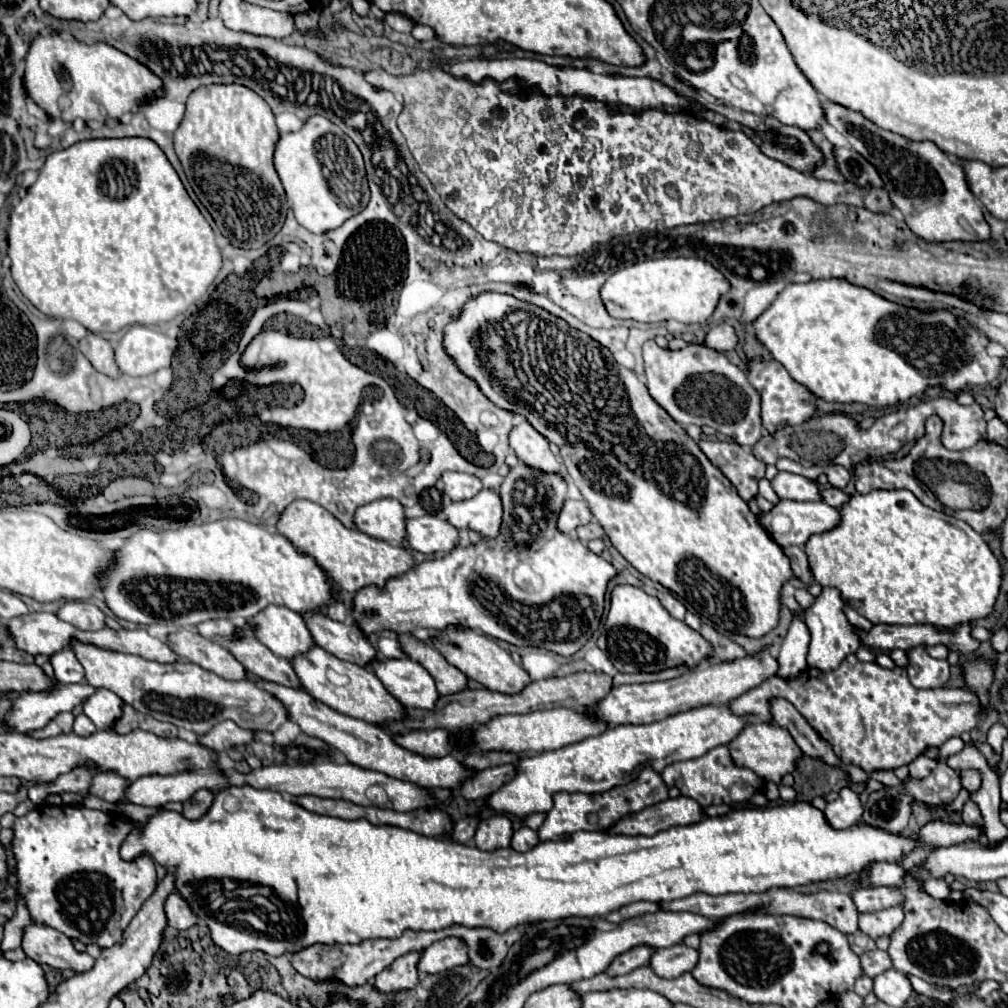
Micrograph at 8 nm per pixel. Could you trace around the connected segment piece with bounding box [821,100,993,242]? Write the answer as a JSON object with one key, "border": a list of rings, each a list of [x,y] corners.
{"border":[[[823,100],[821,108],[825,112],[827,124],[843,134],[853,150],[857,150],[867,162],[877,168],[893,206],[901,210],[907,226],[917,236],[929,242],[993,242],[991,228],[983,216],[979,202],[965,182],[963,168],[955,164],[949,154],[941,152],[937,144],[929,140],[907,140],[895,132],[879,128],[861,112],[849,110],[829,100]]]}

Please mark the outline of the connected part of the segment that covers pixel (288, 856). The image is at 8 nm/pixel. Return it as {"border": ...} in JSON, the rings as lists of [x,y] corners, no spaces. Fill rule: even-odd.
{"border":[[[249,784],[245,786],[233,786],[233,788],[225,788],[225,792],[219,792],[215,796],[213,806],[209,808],[209,812],[199,818],[199,820],[187,820],[177,812],[159,812],[155,814],[147,824],[143,832],[133,830],[123,846],[121,846],[121,856],[125,860],[133,860],[139,854],[147,852],[151,854],[151,858],[155,862],[159,862],[165,868],[177,868],[177,892],[193,906],[193,910],[199,914],[199,918],[203,918],[209,926],[212,941],[219,948],[223,948],[229,954],[241,954],[241,952],[249,952],[249,950],[261,950],[269,956],[281,956],[283,952],[297,952],[303,950],[311,944],[357,944],[361,940],[367,938],[399,938],[403,934],[403,930],[443,930],[449,928],[453,924],[461,924],[467,928],[493,928],[495,932],[507,932],[509,928],[515,928],[519,924],[535,924],[541,920],[563,920],[569,916],[607,916],[609,912],[623,908],[625,904],[633,904],[639,900],[649,900],[649,902],[669,902],[669,900],[677,900],[677,898],[685,898],[691,896],[695,892],[705,892],[705,894],[729,894],[729,892],[767,892],[771,888],[795,888],[795,886],[803,886],[803,884],[811,884],[811,882],[825,882],[825,880],[837,880],[837,878],[845,878],[849,874],[861,874],[865,872],[865,868],[871,868],[871,864],[875,862],[897,862],[901,864],[901,858],[905,854],[909,854],[913,848],[923,848],[923,850],[933,850],[933,848],[941,848],[941,846],[953,846],[953,844],[961,844],[961,842],[977,842],[979,834],[983,834],[985,828],[983,826],[969,826],[969,824],[955,824],[955,822],[945,822],[945,820],[931,820],[927,822],[923,828],[917,830],[917,838],[909,838],[905,834],[893,834],[893,832],[885,832],[883,828],[865,824],[865,822],[857,822],[851,828],[845,830],[835,830],[827,820],[825,814],[821,810],[817,810],[815,806],[811,806],[809,802],[789,802],[789,804],[779,804],[779,806],[765,806],[765,808],[741,808],[741,810],[733,810],[725,816],[715,816],[715,818],[703,818],[697,824],[691,826],[673,826],[669,830],[657,832],[653,836],[625,836],[625,834],[613,834],[613,832],[577,832],[573,834],[571,840],[567,842],[541,842],[535,848],[531,848],[529,852],[513,852],[513,848],[499,848],[493,852],[485,852],[479,850],[475,846],[467,846],[467,844],[457,844],[453,840],[441,840],[441,838],[427,838],[421,834],[415,834],[411,830],[401,830],[395,826],[373,826],[367,820],[341,820],[341,818],[331,818],[331,816],[321,816],[321,814],[313,814],[307,812],[305,808],[301,808],[295,802],[285,800],[279,792],[273,790],[257,790]],[[227,798],[235,798],[235,808],[225,806]],[[223,878],[231,878],[231,880],[241,880],[241,882],[251,882],[251,884],[261,884],[261,886],[271,886],[275,888],[275,894],[279,896],[279,900],[283,900],[285,904],[299,904],[299,914],[285,922],[279,922],[275,926],[269,926],[269,932],[257,932],[255,928],[237,928],[241,926],[239,922],[229,922],[229,920],[219,920],[219,916],[209,916],[203,908],[201,908],[201,900],[197,898],[197,882],[205,882],[205,880],[223,880]]]}

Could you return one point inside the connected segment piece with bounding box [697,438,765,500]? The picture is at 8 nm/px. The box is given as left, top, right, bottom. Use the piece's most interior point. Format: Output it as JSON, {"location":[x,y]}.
{"location":[737,463]}

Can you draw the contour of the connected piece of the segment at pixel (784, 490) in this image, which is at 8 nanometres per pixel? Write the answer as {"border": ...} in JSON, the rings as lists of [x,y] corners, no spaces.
{"border":[[[777,472],[771,480],[771,488],[779,498],[787,500],[821,500],[819,488],[813,480],[791,472]]]}

